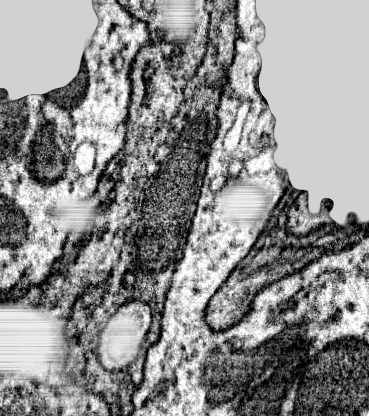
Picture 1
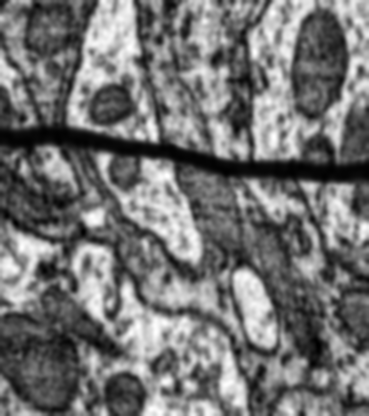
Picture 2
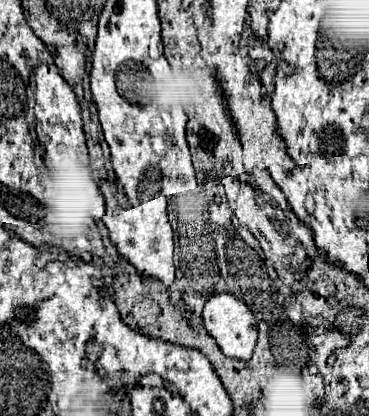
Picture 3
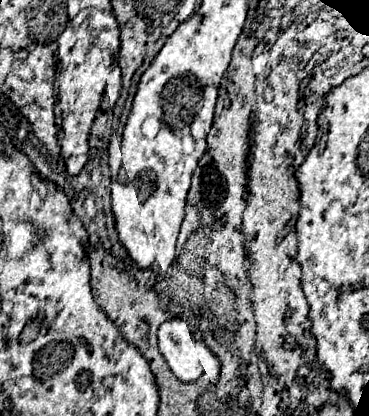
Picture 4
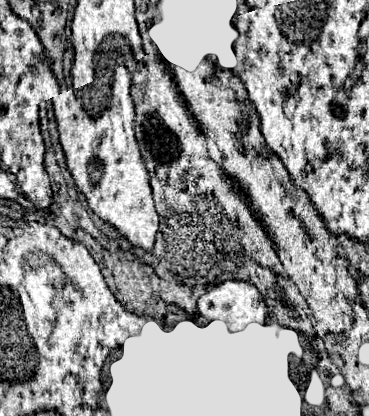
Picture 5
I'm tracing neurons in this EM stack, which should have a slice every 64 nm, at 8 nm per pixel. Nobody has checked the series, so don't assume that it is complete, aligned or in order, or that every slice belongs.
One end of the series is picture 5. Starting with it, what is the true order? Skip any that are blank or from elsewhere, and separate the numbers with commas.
5, 4, 3, 2, 1

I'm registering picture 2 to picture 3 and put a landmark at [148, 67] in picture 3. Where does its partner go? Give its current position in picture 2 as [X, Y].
[132, 90]

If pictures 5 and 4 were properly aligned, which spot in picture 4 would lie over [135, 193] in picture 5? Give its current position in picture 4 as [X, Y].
[168, 225]

